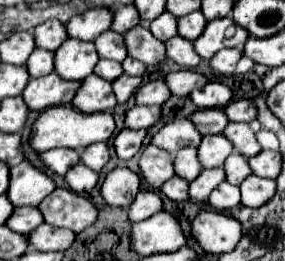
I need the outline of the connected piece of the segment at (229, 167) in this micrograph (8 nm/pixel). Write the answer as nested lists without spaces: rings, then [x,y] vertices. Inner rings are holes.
[[[233,151],[227,161],[225,161],[225,173],[227,173],[227,181],[231,185],[239,185],[243,183],[245,177],[253,175],[253,171],[249,171],[249,159],[237,151]]]

